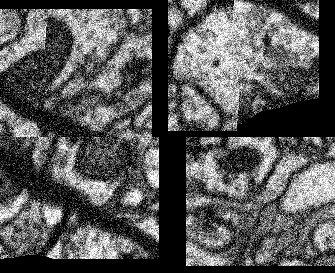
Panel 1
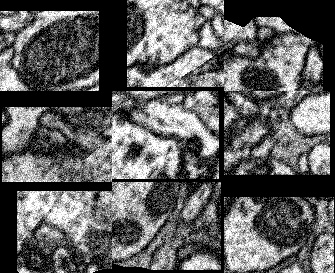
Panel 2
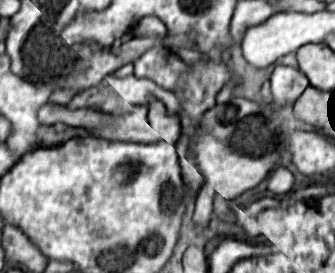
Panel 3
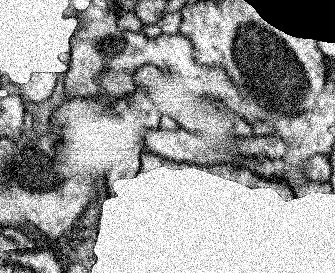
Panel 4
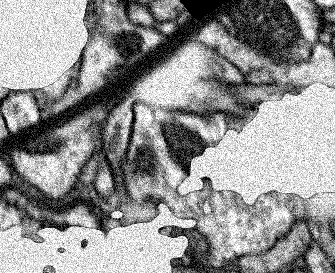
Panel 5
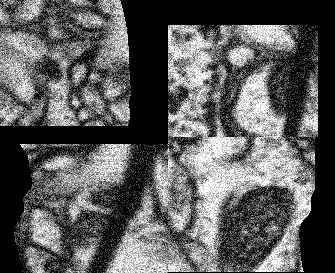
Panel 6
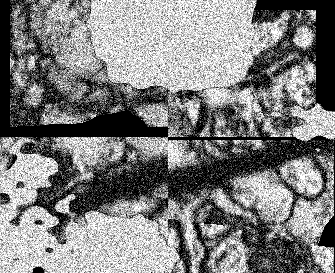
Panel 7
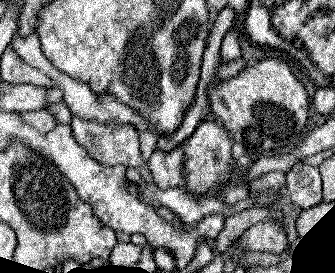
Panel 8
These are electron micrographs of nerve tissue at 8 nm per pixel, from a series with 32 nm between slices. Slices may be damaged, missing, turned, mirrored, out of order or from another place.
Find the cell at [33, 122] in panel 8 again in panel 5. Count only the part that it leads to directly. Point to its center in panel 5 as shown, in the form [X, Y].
[263, 77]

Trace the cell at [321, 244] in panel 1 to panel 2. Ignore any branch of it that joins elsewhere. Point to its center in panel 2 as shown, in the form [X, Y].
[324, 160]

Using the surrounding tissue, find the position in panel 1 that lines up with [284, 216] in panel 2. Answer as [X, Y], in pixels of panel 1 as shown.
[100, 149]

